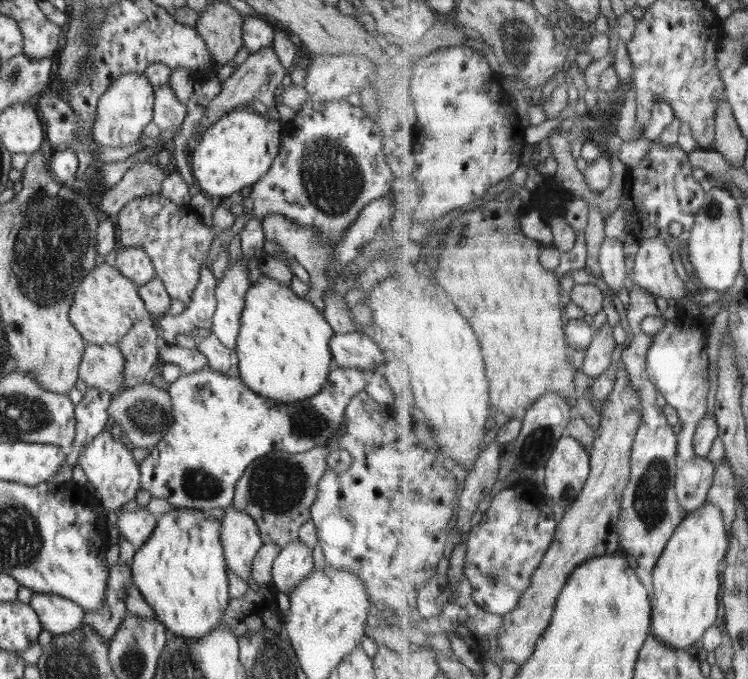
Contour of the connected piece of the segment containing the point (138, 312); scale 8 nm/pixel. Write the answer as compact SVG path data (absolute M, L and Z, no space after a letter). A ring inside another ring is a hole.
M107 263L94 267L82 279L73 294L69 319L88 345L117 345L135 322L150 320L151 316L137 289L133 280L126 278L115 266Z

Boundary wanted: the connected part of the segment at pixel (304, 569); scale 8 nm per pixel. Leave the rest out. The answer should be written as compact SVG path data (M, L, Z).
M299 538L281 548L274 559L271 586L276 591L287 593L314 571L312 549Z

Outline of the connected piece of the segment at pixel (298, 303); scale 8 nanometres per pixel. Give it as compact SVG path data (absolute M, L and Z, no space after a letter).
M268 276L249 286L245 298L254 300L254 304L244 303L235 352L239 360L239 379L247 388L271 402L288 404L316 396L326 384L328 372L334 365L329 342L335 332L309 299L303 299L294 293L294 304L286 304L290 300L292 289L284 285L286 292L282 294L280 288L282 286L278 286L278 282L270 280Z

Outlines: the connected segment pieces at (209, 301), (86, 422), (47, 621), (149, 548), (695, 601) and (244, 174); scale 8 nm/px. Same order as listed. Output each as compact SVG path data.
M203 264L201 266L200 278L191 301L178 316L166 313L161 319L152 317L153 324L157 324L162 330L161 342L174 345L177 334L194 334L198 328L212 326L213 314L217 305L215 299L215 288L218 283L213 275L213 270Z
M87 388L82 401L75 405L76 435L73 444L65 449L66 464L72 468L76 466L83 446L105 430L109 418L106 409L112 404L115 396L118 395Z
M34 593L29 604L36 611L42 629L53 636L76 631L83 625L86 611L62 596Z
M173 507L161 514L148 540L135 550L133 584L154 609L156 619L176 638L202 639L221 622L229 601L221 522L209 512Z
M714 502L689 512L689 517L678 527L669 547L662 555L658 566L654 570L655 593L653 596L655 610L655 629L653 636L658 636L664 642L670 642L679 649L689 649L699 640L703 641L706 632L716 627L722 610L722 562L728 559L732 547L729 524L724 509Z
M244 109L229 111L219 118L191 147L191 171L200 191L220 202L234 192L258 182L270 171L276 159L284 127L283 122Z

